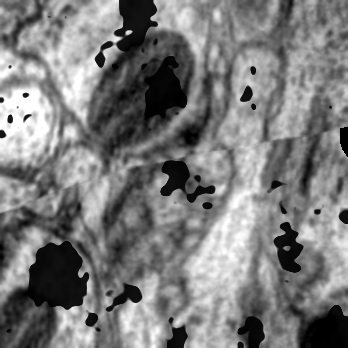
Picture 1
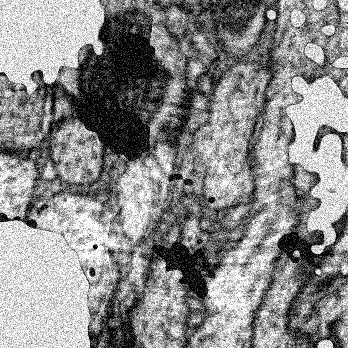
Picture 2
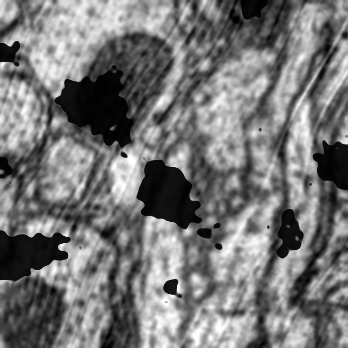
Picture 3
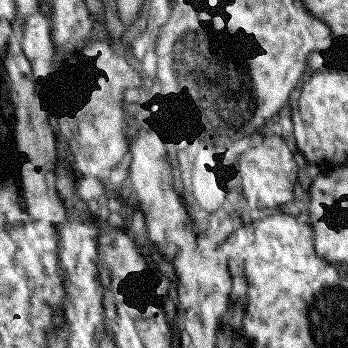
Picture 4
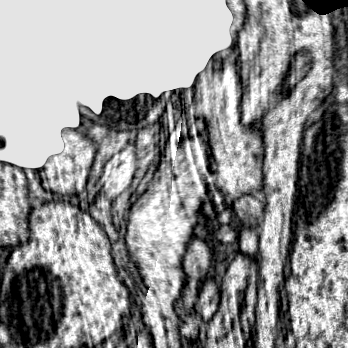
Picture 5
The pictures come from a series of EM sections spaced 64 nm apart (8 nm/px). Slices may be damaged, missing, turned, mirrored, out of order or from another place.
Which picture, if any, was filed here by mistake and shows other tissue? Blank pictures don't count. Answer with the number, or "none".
none

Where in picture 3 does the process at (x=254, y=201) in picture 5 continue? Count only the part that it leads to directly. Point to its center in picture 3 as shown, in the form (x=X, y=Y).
(x=233, y=182)

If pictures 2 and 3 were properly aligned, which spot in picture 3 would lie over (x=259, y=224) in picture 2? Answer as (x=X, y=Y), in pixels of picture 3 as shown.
(x=253, y=191)

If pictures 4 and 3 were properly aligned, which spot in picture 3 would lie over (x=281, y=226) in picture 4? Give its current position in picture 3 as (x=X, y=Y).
(x=43, y=225)

